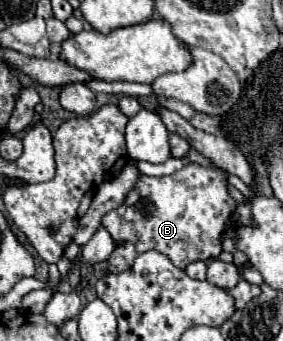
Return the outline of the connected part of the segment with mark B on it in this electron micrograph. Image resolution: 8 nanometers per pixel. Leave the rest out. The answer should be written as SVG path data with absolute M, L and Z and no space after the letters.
M187 164L171 176L163 176L163 178L141 176L137 186L127 194L125 202L103 216L103 226L107 228L107 232L117 244L109 258L109 272L129 270L135 258L147 250L157 250L165 254L181 270L195 260L217 258L221 254L219 236L233 210L235 210L235 200L227 192L227 178L223 176L221 170L205 168L201 164Z

